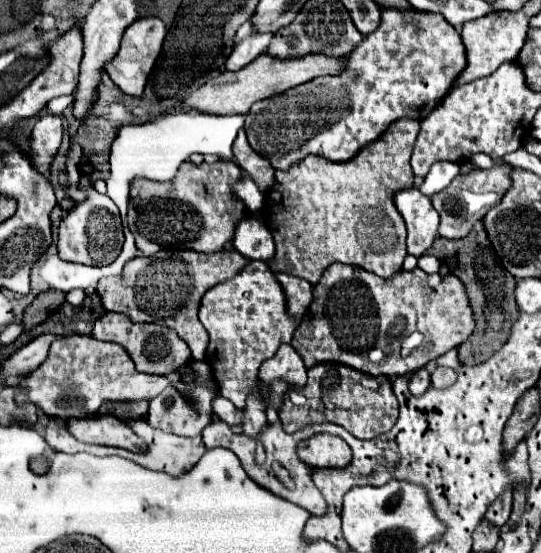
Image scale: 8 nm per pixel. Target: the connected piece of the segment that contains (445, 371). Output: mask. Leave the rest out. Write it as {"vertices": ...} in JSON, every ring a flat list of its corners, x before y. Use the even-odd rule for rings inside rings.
{"vertices":[[435,368,431,374,431,386,433,388,449,388,451,384,455,384,457,374,451,368]]}

